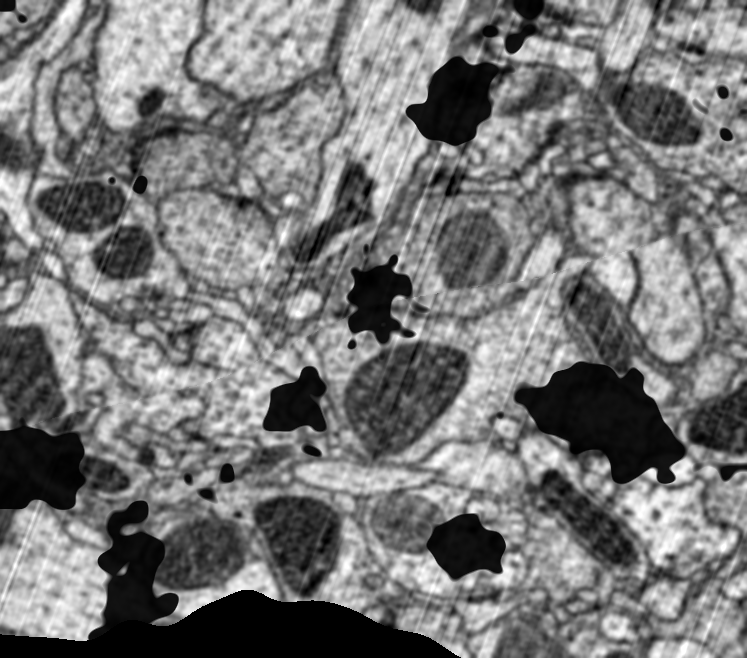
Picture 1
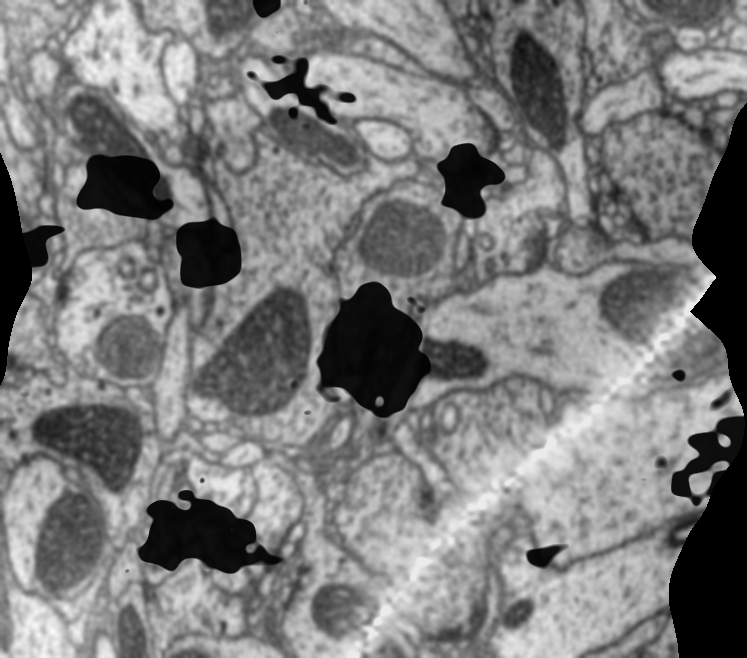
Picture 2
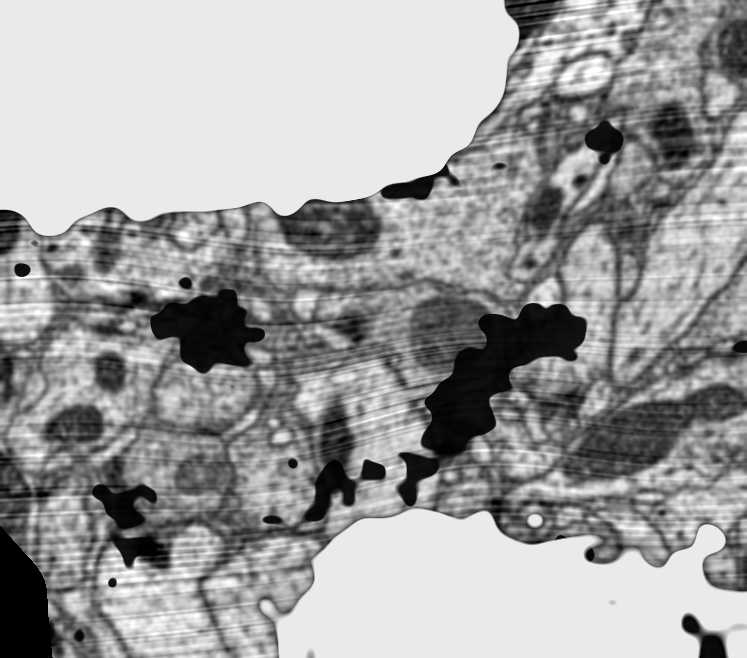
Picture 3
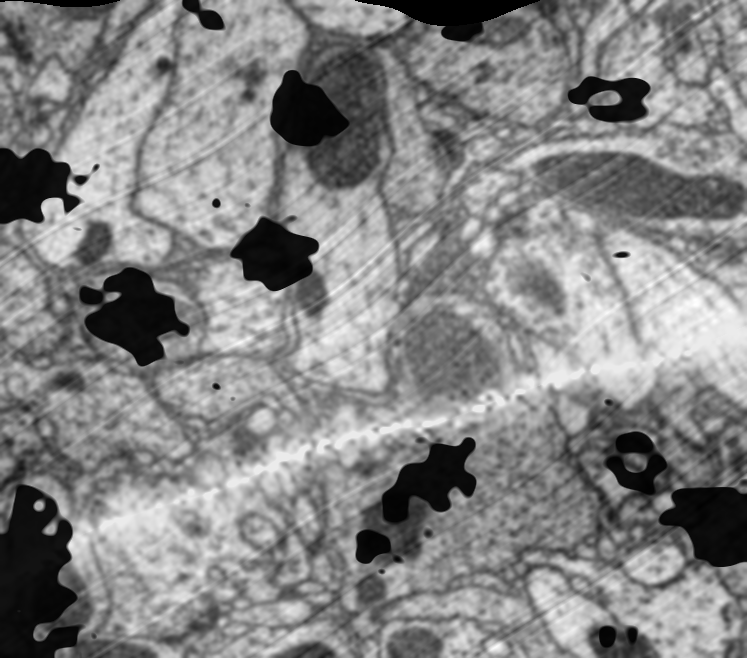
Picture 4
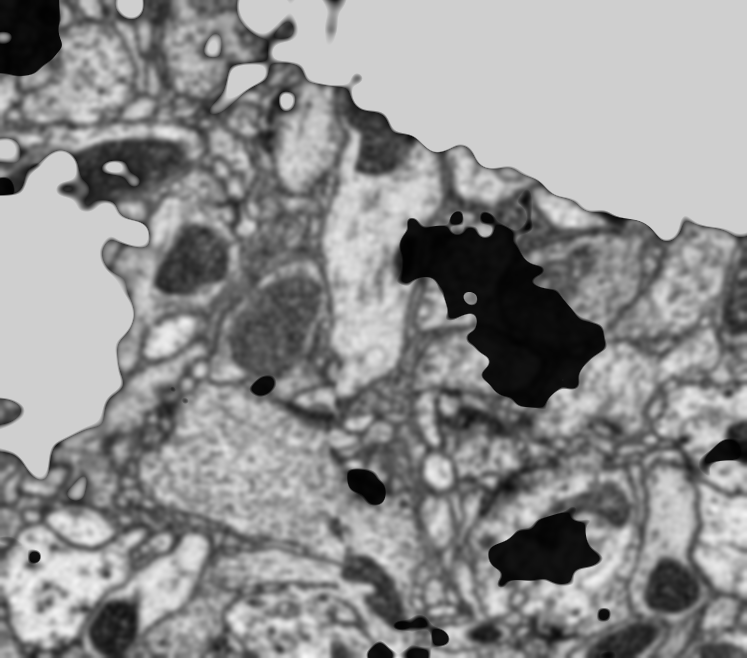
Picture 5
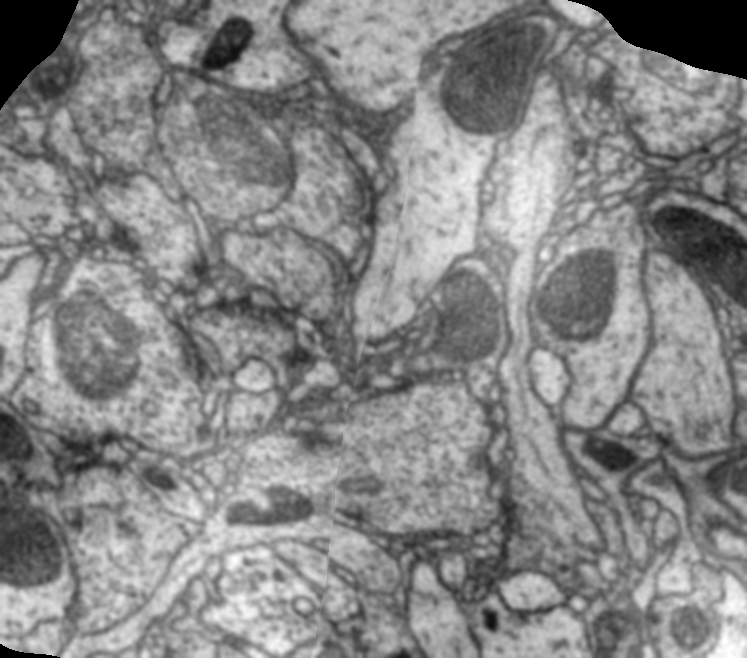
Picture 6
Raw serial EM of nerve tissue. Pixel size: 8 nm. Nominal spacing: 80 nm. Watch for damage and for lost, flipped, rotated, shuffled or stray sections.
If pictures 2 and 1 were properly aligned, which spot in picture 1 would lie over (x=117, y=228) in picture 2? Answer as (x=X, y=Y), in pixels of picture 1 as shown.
(x=540, y=540)

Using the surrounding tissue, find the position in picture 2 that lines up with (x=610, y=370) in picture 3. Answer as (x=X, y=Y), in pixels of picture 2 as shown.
(x=476, y=92)

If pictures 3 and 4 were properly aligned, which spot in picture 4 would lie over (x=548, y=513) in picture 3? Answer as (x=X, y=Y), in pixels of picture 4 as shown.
(x=499, y=139)

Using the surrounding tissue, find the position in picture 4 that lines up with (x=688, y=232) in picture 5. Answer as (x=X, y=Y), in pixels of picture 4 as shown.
(x=24, y=267)

